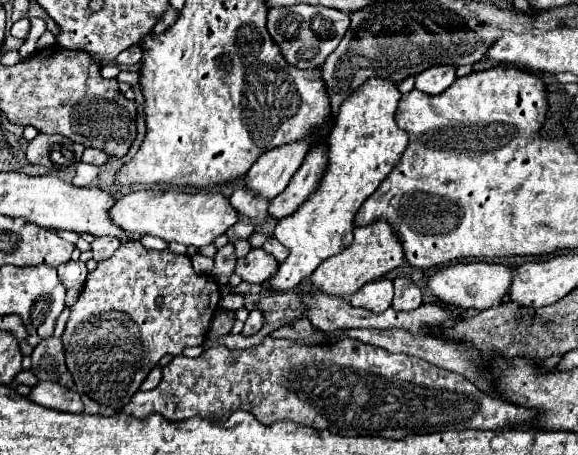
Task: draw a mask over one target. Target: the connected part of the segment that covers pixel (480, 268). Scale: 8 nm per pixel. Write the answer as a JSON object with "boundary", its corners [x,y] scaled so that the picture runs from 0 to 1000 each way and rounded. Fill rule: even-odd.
{"boundary":[[[794,576],[784,585],[770,585],[756,593],[742,611],[742,633],[746,642],[777,673],[794,673],[794,677],[825,677],[825,681],[843,681],[856,668],[867,668],[870,655],[877,651],[888,615],[888,589],[874,580],[846,580],[846,576]]]}

